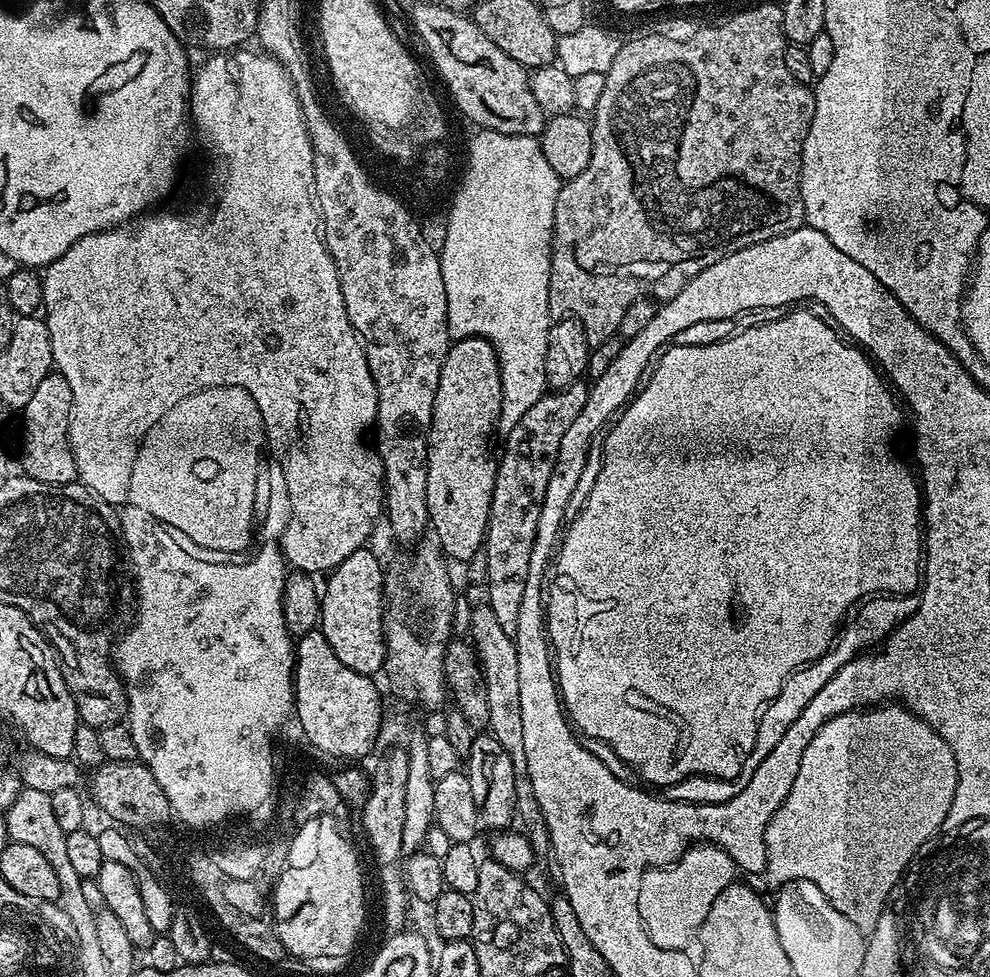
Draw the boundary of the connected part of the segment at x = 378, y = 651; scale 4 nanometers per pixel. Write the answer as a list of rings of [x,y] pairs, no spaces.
[[[365,546],[354,550],[350,558],[346,558],[336,568],[333,568],[327,577],[328,585],[323,585],[322,595],[320,598],[320,622],[318,630],[330,642],[330,650],[338,654],[342,666],[350,666],[363,676],[372,676],[379,673],[384,666],[387,646],[384,644],[384,579],[385,565],[380,565],[380,560],[371,552],[371,547]]]

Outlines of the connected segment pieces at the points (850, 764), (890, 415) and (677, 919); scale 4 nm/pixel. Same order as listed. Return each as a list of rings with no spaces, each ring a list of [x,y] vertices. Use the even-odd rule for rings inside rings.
[[[884,702],[879,706],[869,707],[867,710],[853,710],[843,712],[830,722],[826,722],[810,738],[810,746],[802,750],[802,762],[798,766],[798,774],[794,778],[794,786],[790,786],[790,794],[778,806],[778,810],[770,818],[770,822],[764,831],[764,849],[766,850],[766,866],[763,875],[768,876],[767,883],[772,886],[783,886],[796,881],[803,882],[805,885],[811,885],[829,905],[832,910],[840,912],[850,922],[854,924],[860,933],[867,934],[874,930],[874,922],[882,914],[884,903],[888,901],[888,895],[896,890],[896,885],[900,883],[901,876],[908,871],[908,864],[916,857],[916,851],[936,832],[945,827],[950,802],[954,802],[954,790],[958,786],[958,766],[954,762],[954,754],[950,746],[941,736],[929,726],[927,720],[916,715],[910,709],[905,708],[899,702]],[[888,728],[888,744],[868,744],[868,738],[882,732]]]
[[[792,312],[789,316],[780,316],[777,320],[756,324],[753,328],[738,333],[737,336],[716,340],[713,344],[680,344],[684,342],[676,342],[665,347],[659,353],[658,359],[655,361],[650,375],[643,381],[642,387],[633,395],[627,407],[615,417],[614,423],[607,429],[609,432],[608,437],[604,440],[604,461],[601,462],[600,469],[597,470],[596,477],[592,480],[592,489],[589,490],[588,497],[585,498],[584,505],[580,508],[580,513],[576,517],[574,517],[575,515],[571,517],[570,523],[559,541],[558,551],[555,553],[554,563],[550,568],[550,579],[546,584],[546,627],[564,711],[577,733],[585,732],[584,736],[589,740],[601,740],[608,743],[618,758],[624,761],[632,772],[636,771],[645,780],[645,782],[643,781],[645,785],[657,784],[657,789],[663,790],[691,776],[711,776],[715,780],[733,781],[742,770],[747,755],[754,750],[754,742],[758,734],[758,718],[762,718],[766,706],[770,706],[770,702],[774,702],[774,698],[778,698],[778,690],[782,690],[782,682],[786,682],[786,678],[790,678],[790,674],[794,674],[805,664],[817,660],[830,647],[842,621],[865,598],[871,597],[873,594],[902,596],[905,593],[915,593],[921,587],[922,488],[913,469],[911,472],[904,465],[903,458],[896,453],[896,431],[900,428],[901,405],[898,403],[897,397],[890,391],[889,385],[882,379],[877,365],[859,347],[849,343],[823,315],[820,316],[815,316],[812,312]],[[736,600],[740,603],[741,620],[736,620],[735,614],[732,613]]]
[[[703,842],[692,845],[671,865],[663,868],[649,868],[640,876],[639,890],[636,892],[636,912],[642,918],[643,926],[647,930],[647,937],[656,946],[663,949],[682,950],[696,930],[706,920],[708,909],[718,898],[718,894],[726,889],[738,878],[738,869],[733,859],[720,847]]]

